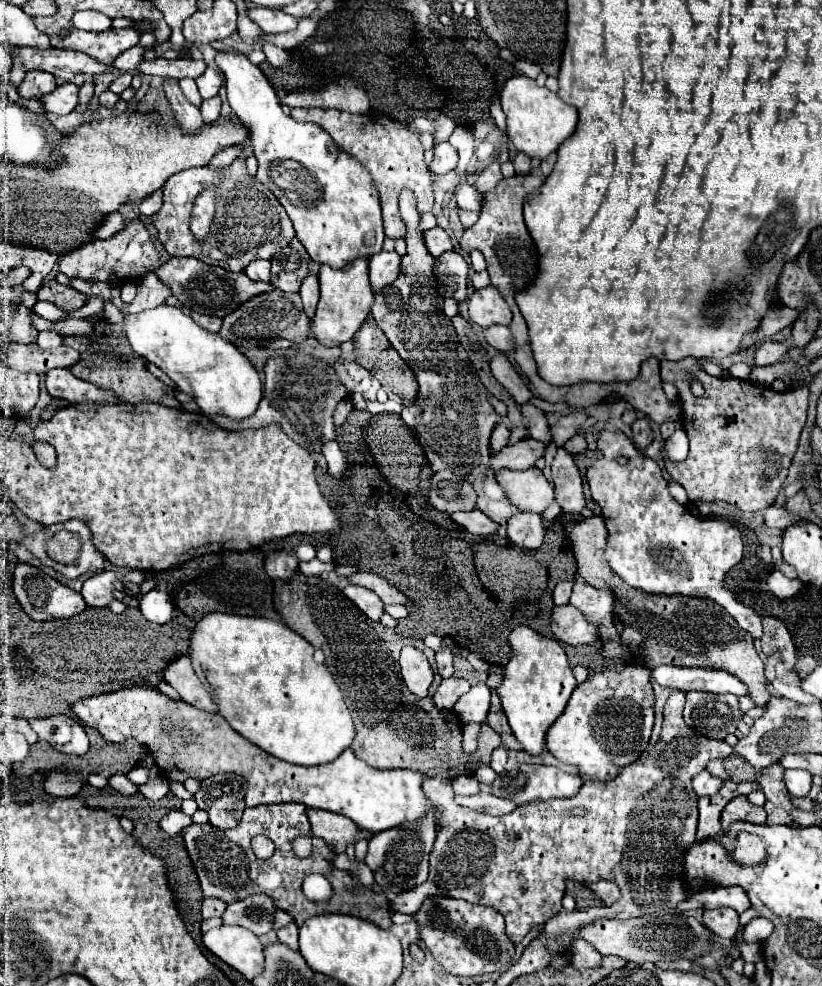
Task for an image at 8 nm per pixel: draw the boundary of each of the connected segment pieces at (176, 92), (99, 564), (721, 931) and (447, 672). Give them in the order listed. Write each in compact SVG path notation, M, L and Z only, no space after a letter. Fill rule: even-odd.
M170 81L164 85L164 91L166 91L166 97L172 105L172 111L174 111L174 119L176 123L180 125L180 129L188 135L196 133L202 129L204 121L202 121L202 115L200 115L200 109L194 107L184 95L182 91L178 89L178 81Z
M92 539L84 543L84 551L80 553L78 563L72 567L72 579L78 579L84 573L102 573L104 571L104 555L94 547Z
M726 907L714 909L714 911L704 911L702 923L718 937L732 939L738 931L738 913L734 909L726 909Z
M444 635L442 637L444 641L444 649L438 649L436 651L436 663L438 663L438 671L442 677L452 677L454 673L454 667L452 667L452 637L450 635Z

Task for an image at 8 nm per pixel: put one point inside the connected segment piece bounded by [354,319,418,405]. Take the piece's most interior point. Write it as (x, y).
(373, 351)

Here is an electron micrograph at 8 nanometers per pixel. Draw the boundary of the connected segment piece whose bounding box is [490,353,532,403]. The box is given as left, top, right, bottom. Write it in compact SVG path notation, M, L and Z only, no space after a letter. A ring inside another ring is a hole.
M498 353L498 355L492 357L490 367L492 367L492 373L498 379L498 383L502 383L512 393L512 397L514 397L516 403L526 403L526 401L532 399L532 393L526 389L526 385L522 383L520 375L516 373L516 369L512 367L512 363L502 353Z

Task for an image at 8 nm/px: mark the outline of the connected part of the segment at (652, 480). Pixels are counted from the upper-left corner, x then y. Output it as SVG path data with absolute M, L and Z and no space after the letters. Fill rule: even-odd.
M602 431L598 449L604 453L588 467L588 485L592 499L602 507L602 515L610 533L606 559L614 573L644 593L684 595L712 599L724 607L742 629L752 637L762 637L760 617L736 601L726 587L724 575L742 559L744 545L740 531L728 521L698 519L668 493L660 467L636 451L634 443L622 431ZM626 455L628 463L620 465L616 457Z

